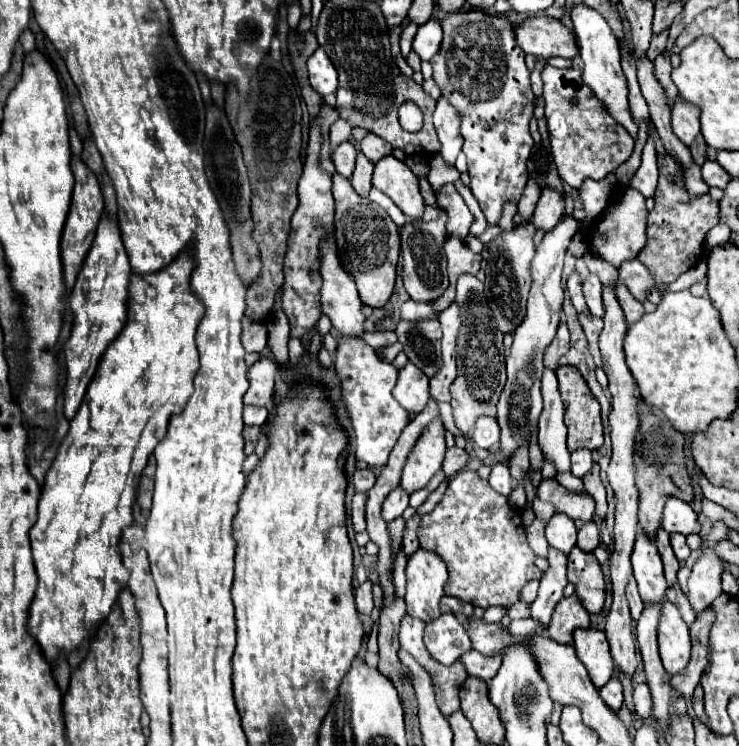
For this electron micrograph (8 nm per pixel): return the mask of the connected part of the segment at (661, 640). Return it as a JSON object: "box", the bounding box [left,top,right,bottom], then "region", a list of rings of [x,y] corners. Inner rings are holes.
{"box":[658,599,690,675],"region":[[[664,599],[660,621],[658,621],[658,649],[664,669],[670,675],[680,673],[690,659],[690,637],[688,625],[682,621],[678,609]]]}

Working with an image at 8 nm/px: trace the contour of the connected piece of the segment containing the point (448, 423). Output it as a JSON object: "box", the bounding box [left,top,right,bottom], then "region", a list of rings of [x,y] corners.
{"box":[438,402,467,438],"region":[[[439,402],[438,407],[439,407],[440,416],[445,429],[451,432],[454,436],[462,436],[466,438],[467,435],[461,432],[454,423],[452,407],[450,403]]]}

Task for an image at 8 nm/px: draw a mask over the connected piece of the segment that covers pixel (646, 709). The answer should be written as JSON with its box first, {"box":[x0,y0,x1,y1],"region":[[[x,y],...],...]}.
{"box":[634,683,652,719],"region":[[[642,683],[634,689],[634,703],[636,703],[636,713],[644,719],[652,717],[652,697],[648,691],[648,685]]]}

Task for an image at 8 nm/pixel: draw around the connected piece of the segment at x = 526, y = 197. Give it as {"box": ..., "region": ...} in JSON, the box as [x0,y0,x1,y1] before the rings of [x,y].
{"box":[518,179,540,221],"region":[[[528,179],[526,183],[526,189],[518,201],[518,213],[528,221],[534,213],[534,207],[536,207],[536,201],[540,199],[540,187],[534,179]]]}

